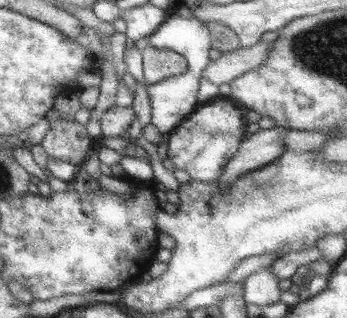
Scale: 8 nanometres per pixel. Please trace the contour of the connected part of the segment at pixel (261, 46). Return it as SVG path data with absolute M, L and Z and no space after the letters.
M259 40L251 47L239 47L230 52L223 52L218 59L210 60L202 73L203 79L217 86L230 84L236 77L263 65L269 57L272 44L273 42Z

